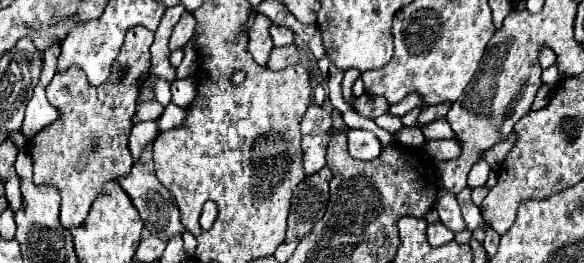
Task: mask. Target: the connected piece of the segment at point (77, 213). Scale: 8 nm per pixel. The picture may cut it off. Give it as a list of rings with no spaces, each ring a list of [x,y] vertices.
[[[134,26],[126,34],[120,56],[112,64],[110,78],[102,86],[90,86],[84,70],[78,66],[56,74],[46,86],[48,102],[60,110],[62,118],[30,138],[28,152],[34,160],[34,182],[56,184],[60,188],[60,224],[68,230],[86,220],[94,198],[102,192],[102,186],[122,174],[128,174],[134,164],[128,150],[128,136],[132,130],[136,96],[150,76],[152,40],[152,30]]]

